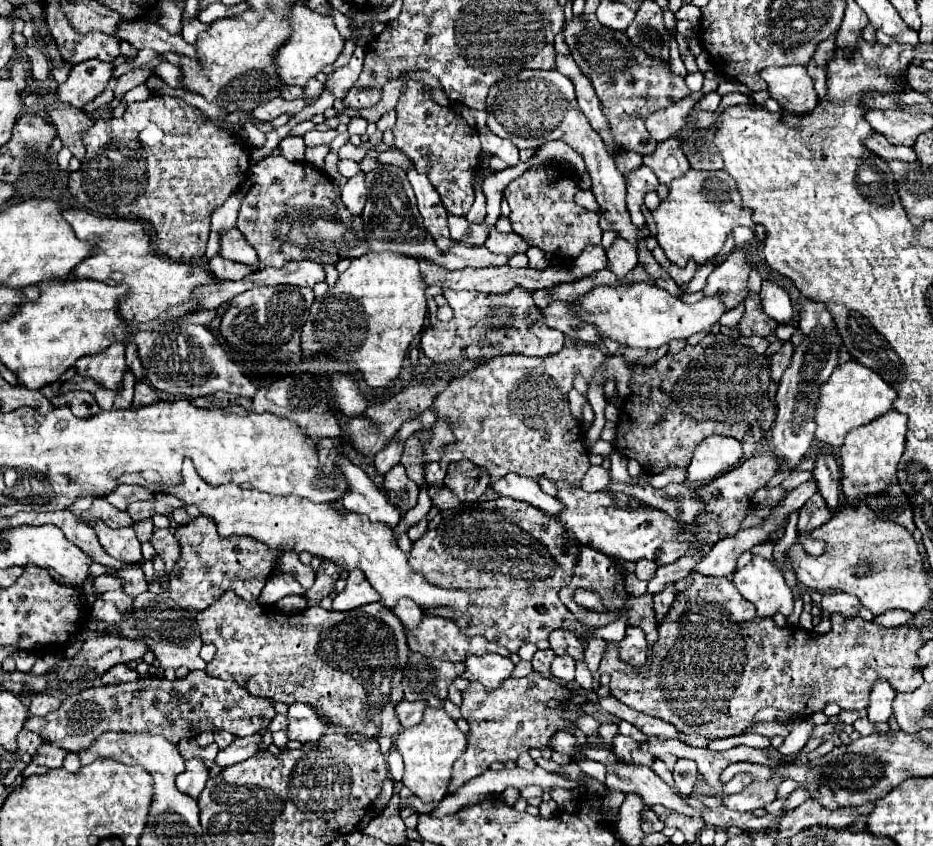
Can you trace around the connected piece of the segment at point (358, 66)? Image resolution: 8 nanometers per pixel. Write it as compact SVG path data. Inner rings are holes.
M358 46L348 62L348 66L338 68L336 72L332 72L326 80L328 90L336 96L336 98L344 98L348 94L348 90L354 86L354 82L358 80L360 72L362 72L362 62L364 62L364 46Z

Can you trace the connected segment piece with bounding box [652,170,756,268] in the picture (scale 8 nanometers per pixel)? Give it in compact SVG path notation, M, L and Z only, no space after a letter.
M688 170L686 176L672 182L668 198L660 202L660 206L652 212L658 226L656 240L678 268L684 268L692 258L698 266L712 260L722 250L724 242L736 226L748 226L752 230L756 228L752 212L740 206L738 196L734 196L734 200L720 202L720 176L724 176L722 170Z

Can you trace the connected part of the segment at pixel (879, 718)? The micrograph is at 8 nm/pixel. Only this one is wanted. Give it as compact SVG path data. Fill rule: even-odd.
M886 682L874 684L870 692L870 704L868 704L868 720L870 722L888 722L894 714L892 702L896 692Z

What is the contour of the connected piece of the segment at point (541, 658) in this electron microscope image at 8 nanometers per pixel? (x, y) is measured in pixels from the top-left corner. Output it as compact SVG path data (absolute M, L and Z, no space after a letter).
M538 650L532 658L532 666L536 672L540 672L542 676L550 676L550 662L554 660L554 652L548 650Z

